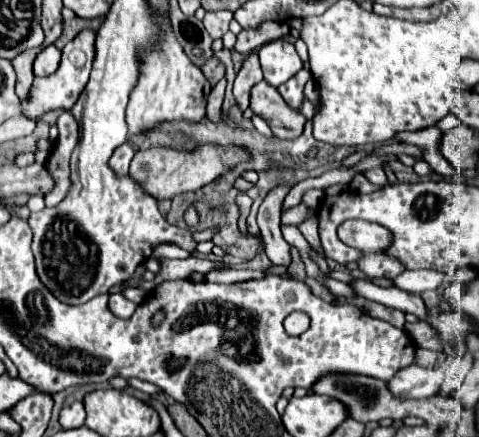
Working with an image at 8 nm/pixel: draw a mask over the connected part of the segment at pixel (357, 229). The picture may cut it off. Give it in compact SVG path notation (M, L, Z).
M359 219L343 221L343 225L339 225L339 239L345 245L355 246L363 253L357 265L369 279L395 279L399 273L405 271L403 263L387 253L393 241L391 231L377 223Z

